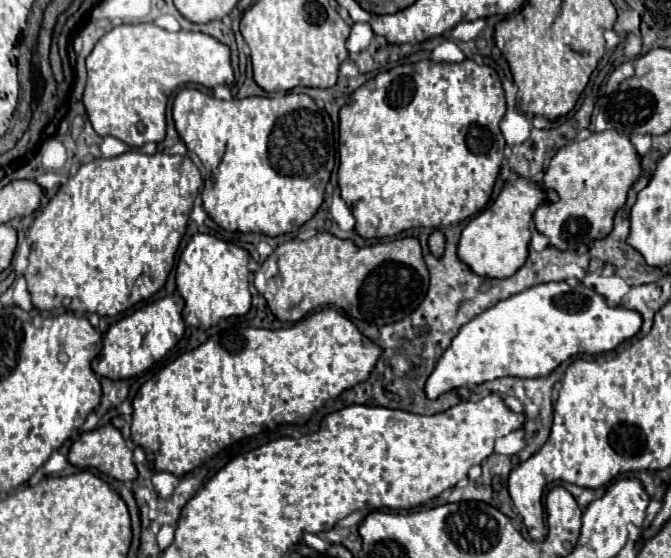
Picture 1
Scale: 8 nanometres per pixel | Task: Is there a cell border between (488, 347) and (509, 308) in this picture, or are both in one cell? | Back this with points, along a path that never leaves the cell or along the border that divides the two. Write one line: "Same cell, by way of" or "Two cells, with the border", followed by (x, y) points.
Same cell, by way of (502, 328)

